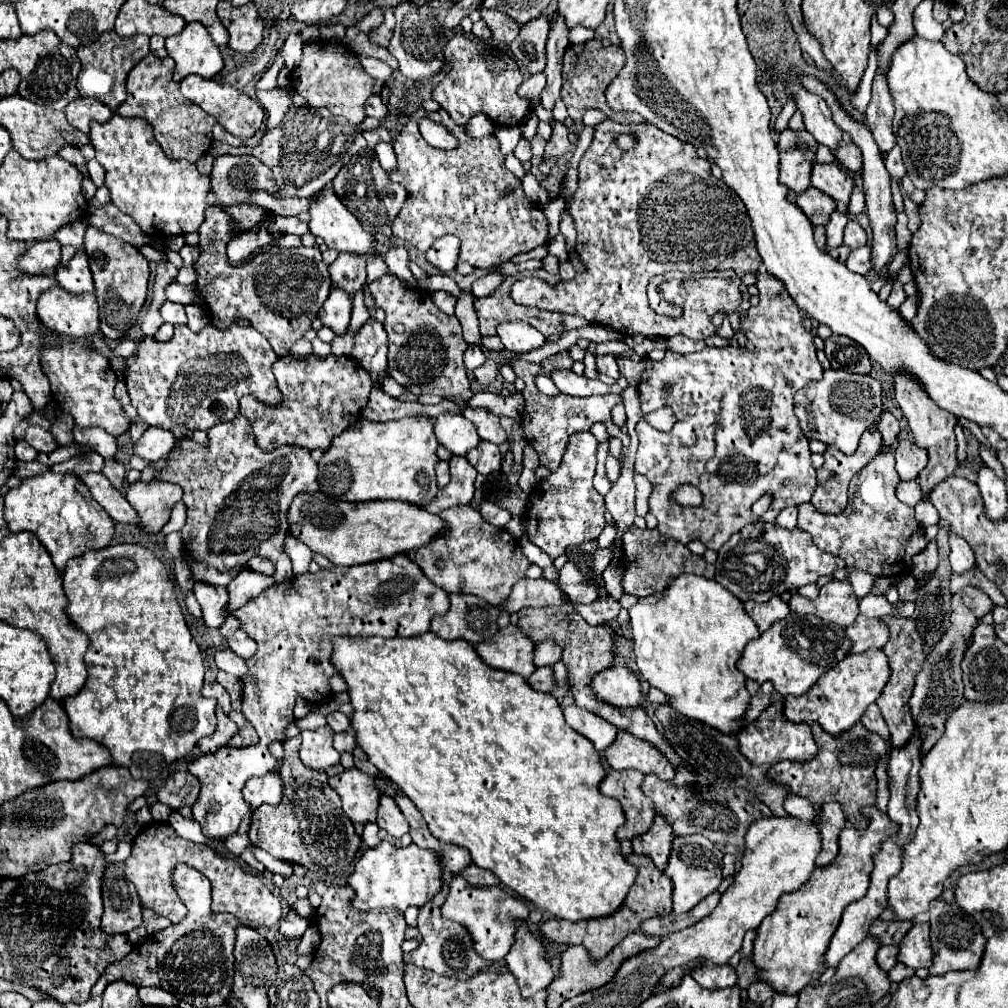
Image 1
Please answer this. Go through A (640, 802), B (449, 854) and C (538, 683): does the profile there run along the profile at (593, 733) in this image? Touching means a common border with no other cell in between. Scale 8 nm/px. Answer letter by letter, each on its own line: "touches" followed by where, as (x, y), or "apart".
A: apart
B: apart
C: apart

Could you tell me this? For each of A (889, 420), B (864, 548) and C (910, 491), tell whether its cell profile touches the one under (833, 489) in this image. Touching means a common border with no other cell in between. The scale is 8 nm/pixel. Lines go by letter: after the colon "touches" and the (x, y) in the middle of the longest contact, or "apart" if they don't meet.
A: touches (881, 437)
B: touches (848, 490)
C: apart

